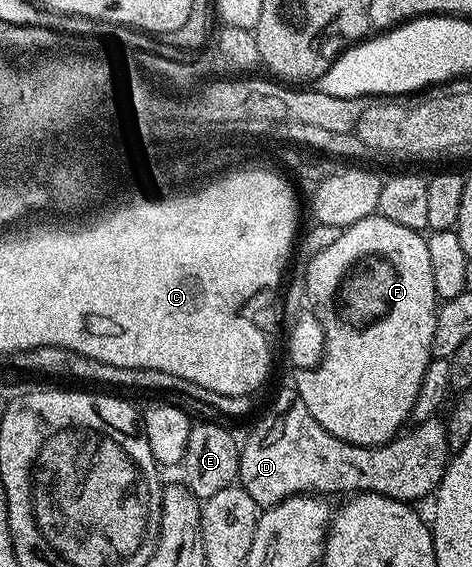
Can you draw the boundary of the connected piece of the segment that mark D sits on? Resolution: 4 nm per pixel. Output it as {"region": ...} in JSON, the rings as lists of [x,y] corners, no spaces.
{"region":[[[289,386],[270,402],[269,409],[258,418],[257,425],[249,432],[249,437],[243,440],[239,462],[239,484],[247,490],[247,494],[251,494],[251,498],[262,509],[270,508],[271,505],[292,496],[329,494],[325,492],[345,492],[344,494],[374,492],[387,498],[417,502],[413,500],[421,500],[424,496],[432,497],[436,493],[445,473],[445,465],[451,459],[445,423],[444,419],[434,418],[402,431],[388,444],[359,446],[343,438],[335,438],[335,434],[323,430],[323,426],[315,422],[311,410],[307,410],[307,402],[303,402],[296,387]]]}

